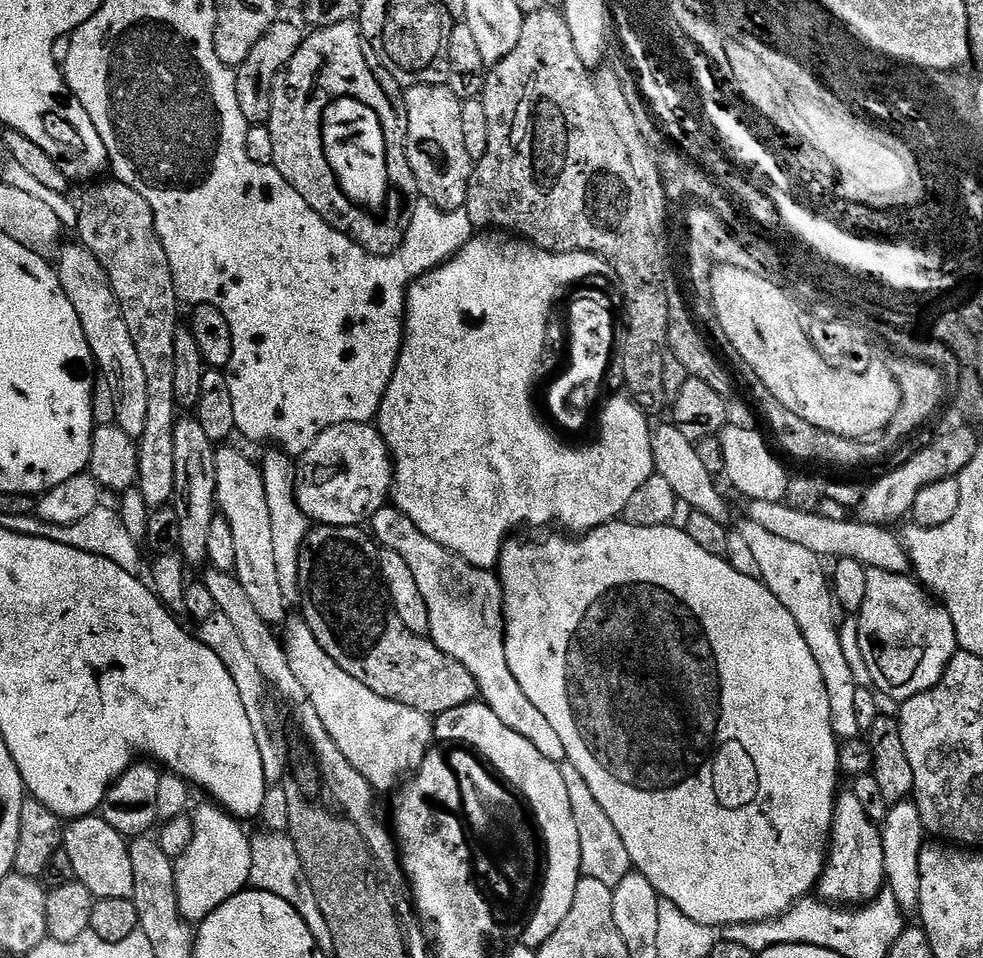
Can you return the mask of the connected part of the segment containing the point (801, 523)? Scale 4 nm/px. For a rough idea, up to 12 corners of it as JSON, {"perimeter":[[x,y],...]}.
{"perimeter":[[751,500],[747,519],[827,560],[905,575],[893,529],[786,502]]}

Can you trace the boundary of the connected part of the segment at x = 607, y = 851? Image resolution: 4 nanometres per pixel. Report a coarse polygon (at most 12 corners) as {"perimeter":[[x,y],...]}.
{"perimeter":[[559,765],[578,822],[581,875],[616,888],[630,850],[586,778]]}

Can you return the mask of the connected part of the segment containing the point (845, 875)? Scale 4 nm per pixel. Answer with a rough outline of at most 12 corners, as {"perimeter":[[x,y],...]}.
{"perimeter":[[855,791],[836,801],[819,899],[859,906],[885,888],[880,828]]}

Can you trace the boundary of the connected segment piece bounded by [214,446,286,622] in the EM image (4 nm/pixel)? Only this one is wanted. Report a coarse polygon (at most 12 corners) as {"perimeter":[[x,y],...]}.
{"perimeter":[[215,449],[216,506],[234,534],[236,581],[283,621],[259,463]]}

